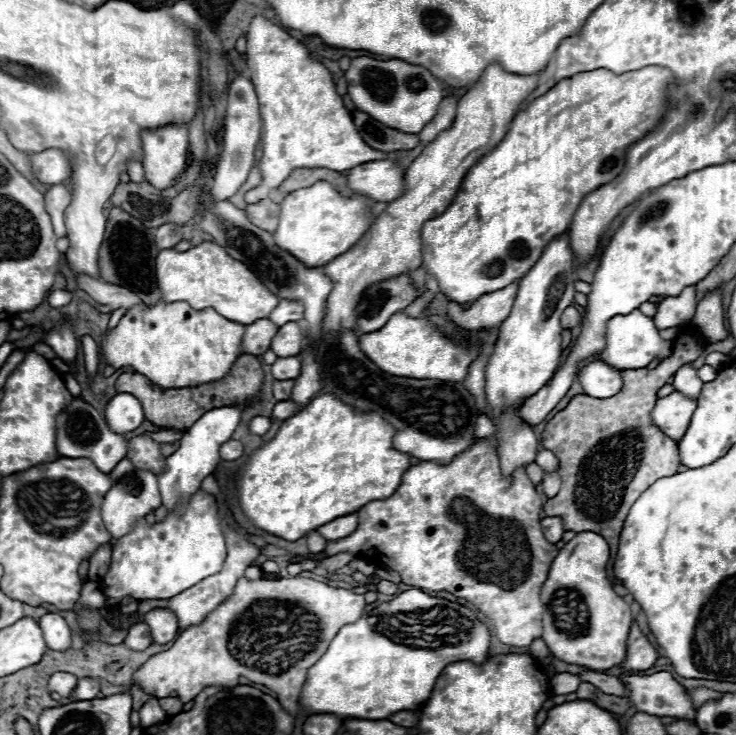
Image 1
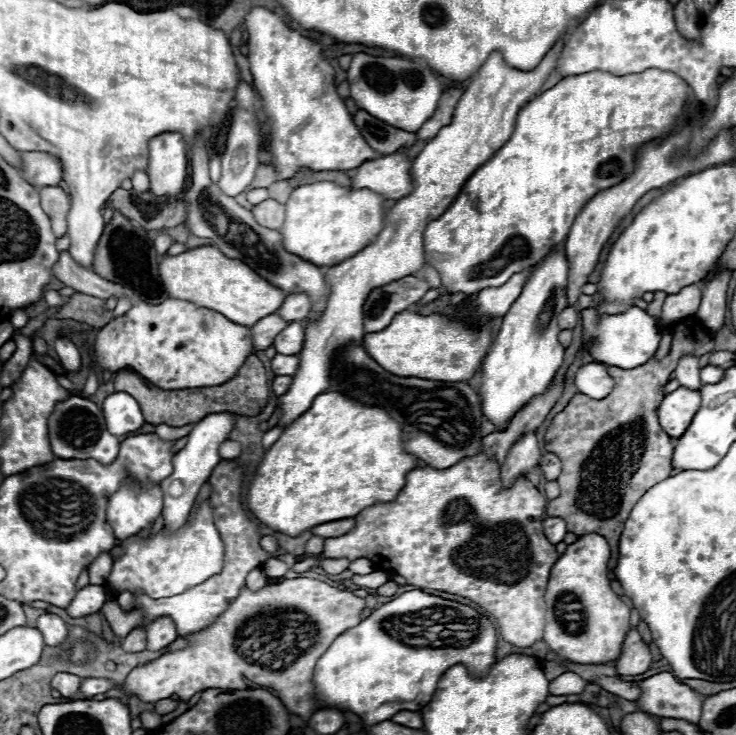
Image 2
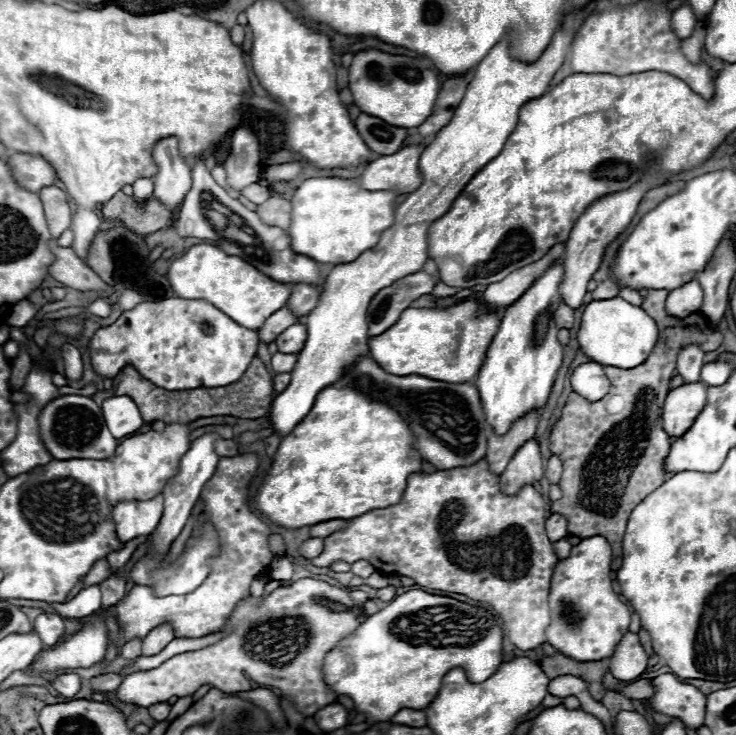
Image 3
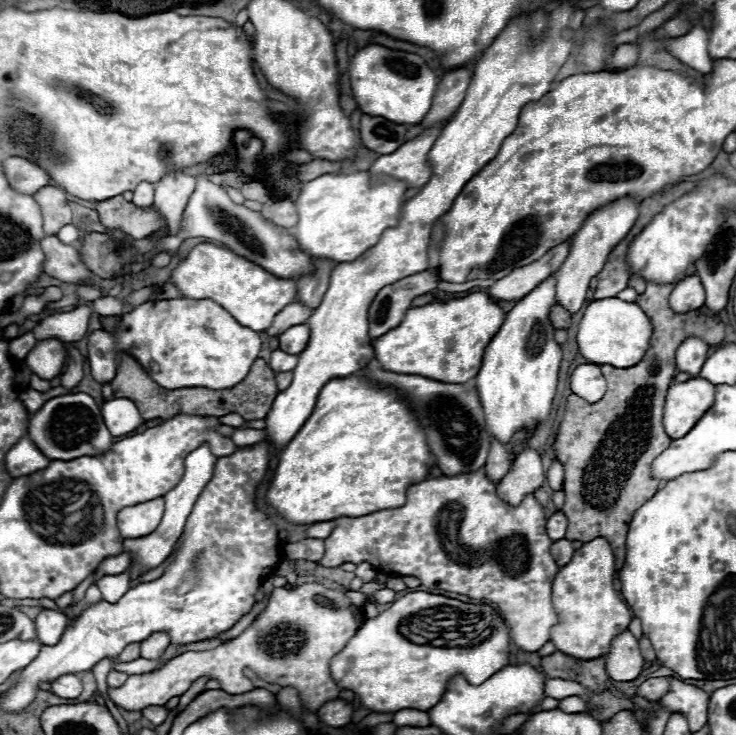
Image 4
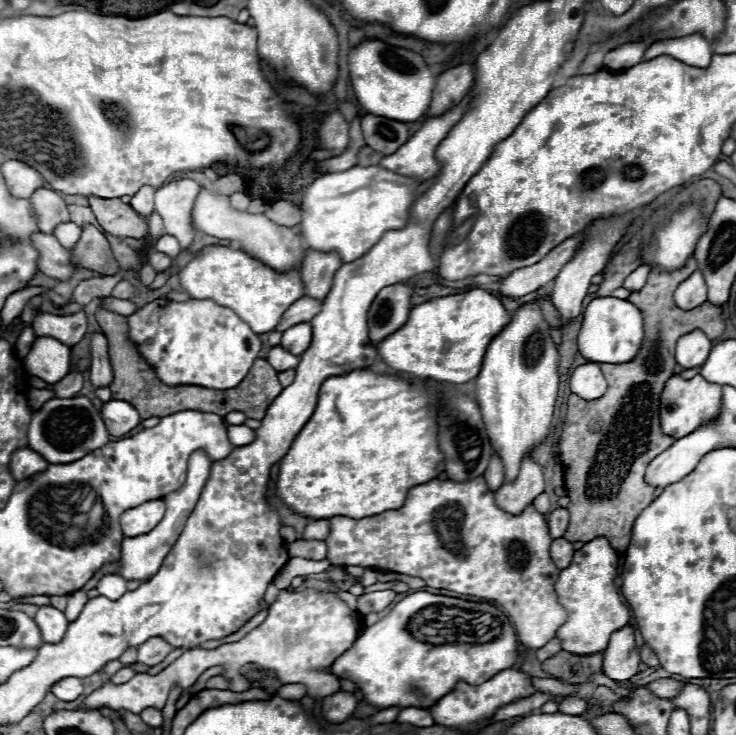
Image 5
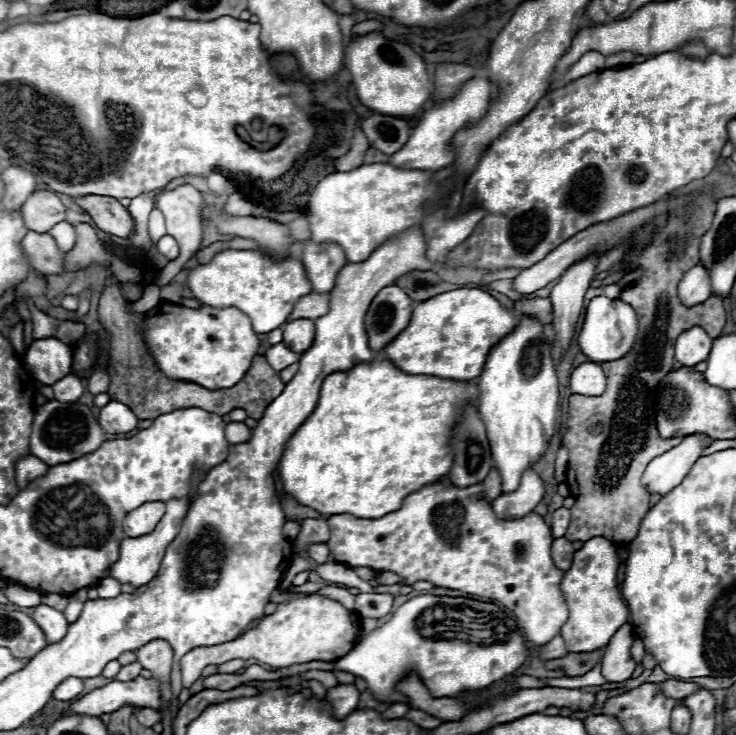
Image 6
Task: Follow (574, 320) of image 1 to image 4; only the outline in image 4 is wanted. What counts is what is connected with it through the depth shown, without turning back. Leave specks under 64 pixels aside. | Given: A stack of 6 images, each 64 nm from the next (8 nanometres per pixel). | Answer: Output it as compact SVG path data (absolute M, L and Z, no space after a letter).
M558 304L550 308L548 318L554 324L554 328L568 328L568 324L570 324L570 314L562 306L558 306Z

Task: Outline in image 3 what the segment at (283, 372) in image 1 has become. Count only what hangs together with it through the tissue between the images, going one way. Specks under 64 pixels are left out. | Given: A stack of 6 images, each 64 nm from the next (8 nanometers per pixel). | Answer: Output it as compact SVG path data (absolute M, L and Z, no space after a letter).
M276 352L272 356L272 370L274 372L292 372L294 370L294 364L296 364L296 354Z

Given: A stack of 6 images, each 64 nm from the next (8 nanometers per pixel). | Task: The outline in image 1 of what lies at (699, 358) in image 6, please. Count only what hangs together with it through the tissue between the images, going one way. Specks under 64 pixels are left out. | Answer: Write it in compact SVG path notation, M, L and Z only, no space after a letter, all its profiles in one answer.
M692 362L678 368L678 372L674 374L674 386L678 392L682 392L690 398L696 398L700 394L702 380L698 380L698 374L696 374L696 368L692 366Z

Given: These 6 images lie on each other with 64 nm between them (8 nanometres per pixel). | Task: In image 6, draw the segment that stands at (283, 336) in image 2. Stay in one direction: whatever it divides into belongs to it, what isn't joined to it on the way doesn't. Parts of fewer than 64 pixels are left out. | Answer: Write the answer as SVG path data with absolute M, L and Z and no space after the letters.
M298 318L292 322L284 324L284 344L302 354L306 352L306 348L310 348L310 344L314 342L314 322L308 318Z

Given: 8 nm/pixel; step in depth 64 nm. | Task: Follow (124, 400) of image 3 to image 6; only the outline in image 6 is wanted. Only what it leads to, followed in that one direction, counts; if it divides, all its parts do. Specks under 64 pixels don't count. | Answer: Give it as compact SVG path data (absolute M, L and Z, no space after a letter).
M112 400L100 410L98 422L100 422L102 430L108 434L126 434L136 428L138 418L126 404Z

